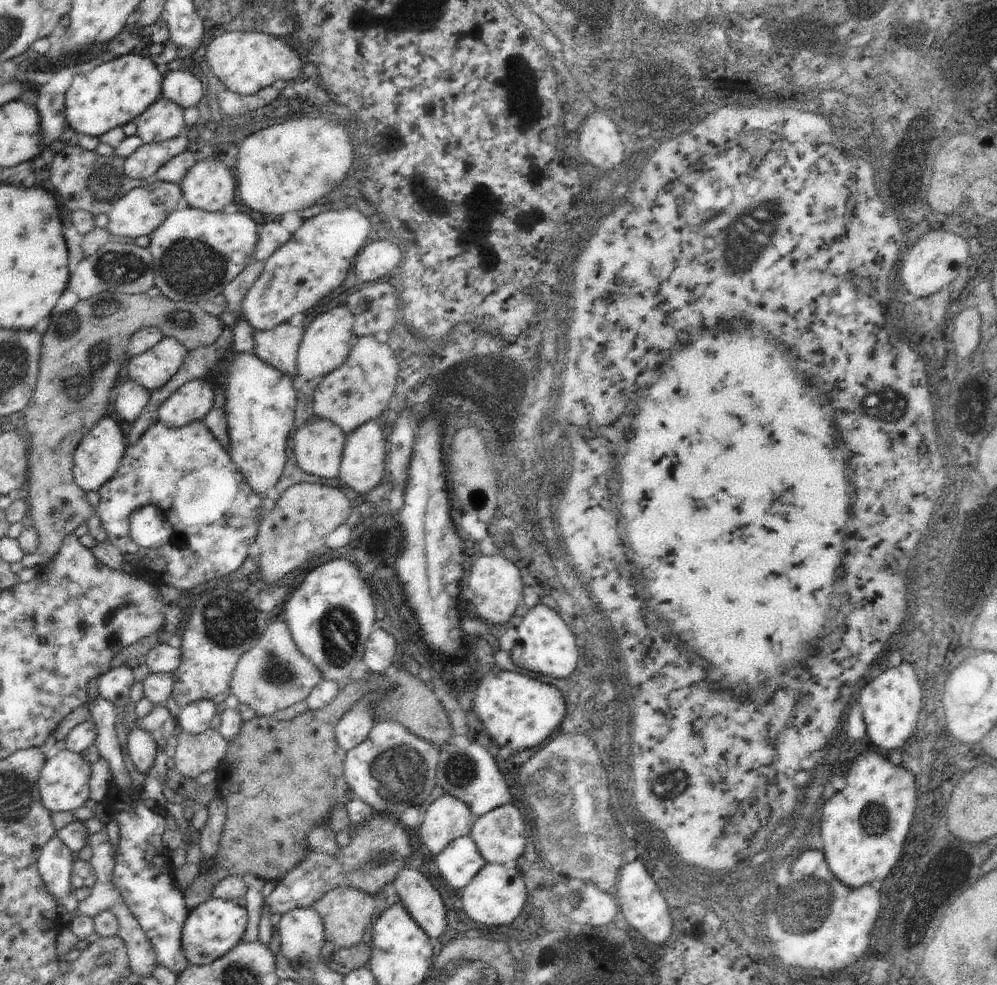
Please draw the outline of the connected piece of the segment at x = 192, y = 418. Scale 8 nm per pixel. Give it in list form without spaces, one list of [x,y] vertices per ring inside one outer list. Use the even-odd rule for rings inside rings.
[[[208,377],[191,380],[159,406],[159,422],[169,427],[180,428],[202,421],[212,410],[214,401],[214,387]]]

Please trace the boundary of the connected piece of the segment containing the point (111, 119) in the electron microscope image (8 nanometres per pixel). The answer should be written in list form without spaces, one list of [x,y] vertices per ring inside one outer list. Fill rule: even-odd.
[[[132,52],[120,54],[86,74],[75,74],[65,92],[65,125],[73,128],[79,135],[90,134],[97,137],[112,128],[124,126],[161,97],[163,77],[150,58]]]

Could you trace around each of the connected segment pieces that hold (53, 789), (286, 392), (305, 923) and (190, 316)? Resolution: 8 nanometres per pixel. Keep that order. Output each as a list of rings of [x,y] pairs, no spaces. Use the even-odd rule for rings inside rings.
[[[64,749],[48,759],[39,774],[36,790],[40,791],[41,803],[50,812],[72,812],[86,804],[90,798],[89,780],[92,774],[91,764],[81,754]]]
[[[255,353],[235,354],[230,363],[218,362],[209,376],[218,377],[225,384],[226,404],[224,407],[229,438],[229,455],[240,469],[244,480],[250,488],[260,496],[264,496],[270,488],[274,488],[284,466],[286,466],[287,450],[286,440],[290,436],[294,424],[294,410],[296,410],[297,381],[292,380],[284,371],[280,372],[273,366],[262,362]]]
[[[294,907],[290,912],[284,913],[280,922],[277,924],[278,932],[280,934],[280,948],[282,954],[286,960],[289,960],[290,964],[296,966],[298,963],[294,963],[300,958],[309,958],[312,963],[316,963],[321,956],[321,949],[325,941],[325,928],[322,917],[312,907]]]
[[[106,291],[100,293],[99,295],[94,295],[89,299],[80,299],[76,305],[71,308],[69,311],[58,313],[52,315],[51,318],[52,324],[50,328],[46,330],[43,334],[42,339],[42,348],[41,348],[41,357],[39,360],[38,366],[38,376],[36,376],[36,388],[34,389],[34,394],[32,398],[28,401],[28,404],[25,408],[25,416],[23,425],[30,436],[30,453],[27,454],[28,461],[28,474],[27,481],[29,484],[29,496],[30,496],[30,514],[32,514],[32,520],[34,521],[33,527],[37,530],[39,534],[39,543],[37,549],[31,555],[25,555],[21,560],[26,568],[36,568],[42,569],[44,566],[48,565],[51,560],[57,555],[63,540],[66,538],[66,535],[74,533],[74,530],[78,526],[82,526],[89,518],[92,518],[92,515],[95,514],[95,507],[91,507],[86,499],[86,491],[81,489],[80,486],[76,484],[74,475],[73,475],[73,456],[75,453],[75,448],[77,444],[95,427],[95,424],[102,418],[102,415],[106,415],[108,412],[106,410],[110,391],[116,385],[119,384],[118,381],[118,371],[126,362],[128,361],[127,356],[127,346],[129,345],[129,340],[138,332],[141,328],[146,327],[156,327],[159,328],[165,337],[172,337],[176,340],[179,340],[189,351],[193,351],[202,347],[210,346],[214,344],[218,337],[222,334],[225,324],[221,321],[221,318],[218,315],[211,315],[210,313],[204,311],[202,303],[187,303],[186,301],[173,301],[167,296],[164,296],[162,293],[159,293],[155,296],[149,296],[148,293],[135,293],[127,294],[120,292],[110,292]]]

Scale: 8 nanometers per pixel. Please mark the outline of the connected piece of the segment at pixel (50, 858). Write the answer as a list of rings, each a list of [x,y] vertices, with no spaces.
[[[54,835],[44,845],[37,860],[40,876],[48,892],[53,896],[57,906],[64,906],[71,914],[71,920],[78,916],[75,910],[79,905],[71,885],[73,862],[72,851],[58,835]]]

